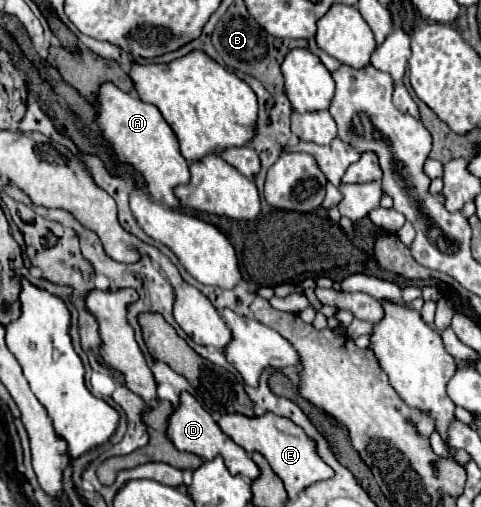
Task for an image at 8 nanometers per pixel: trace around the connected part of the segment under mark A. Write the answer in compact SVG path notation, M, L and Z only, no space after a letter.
M102 83L96 97L96 117L94 117L98 129L102 131L104 141L110 143L110 149L118 163L128 163L144 181L146 191L152 195L154 201L168 205L168 207L180 207L178 199L174 197L172 189L176 185L188 183L188 163L180 155L178 141L160 115L160 111L152 103L140 101L136 95L126 93L118 89L112 83Z

